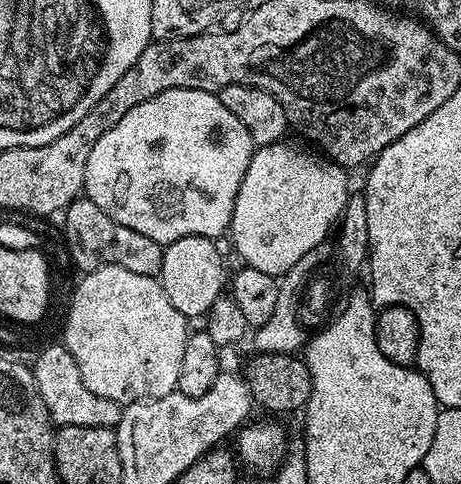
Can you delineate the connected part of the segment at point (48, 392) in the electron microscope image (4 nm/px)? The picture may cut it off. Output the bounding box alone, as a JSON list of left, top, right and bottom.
[30,344,121,428]

